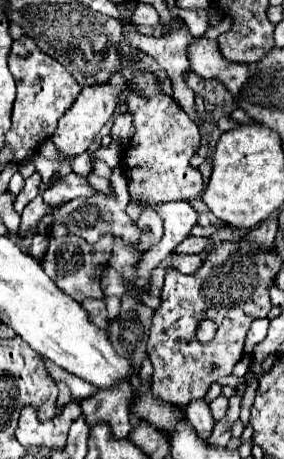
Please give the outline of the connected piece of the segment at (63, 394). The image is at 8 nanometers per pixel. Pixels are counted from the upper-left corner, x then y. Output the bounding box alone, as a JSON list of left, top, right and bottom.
[56,382,74,416]

